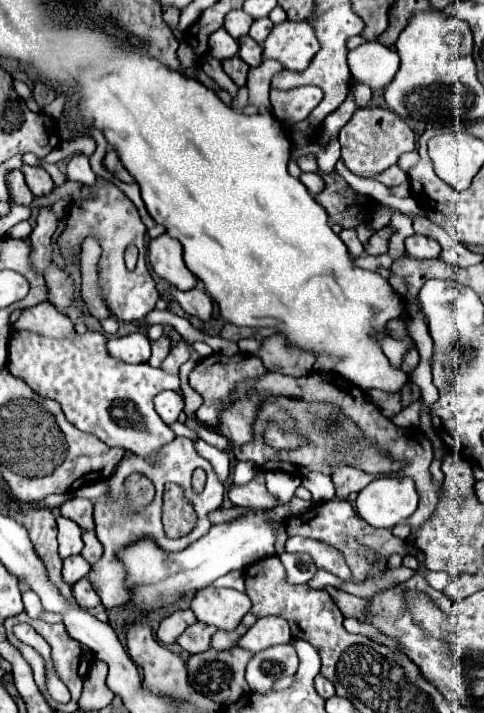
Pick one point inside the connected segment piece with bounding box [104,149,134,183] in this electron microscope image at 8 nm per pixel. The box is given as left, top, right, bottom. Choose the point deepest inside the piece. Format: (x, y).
(112, 163)

